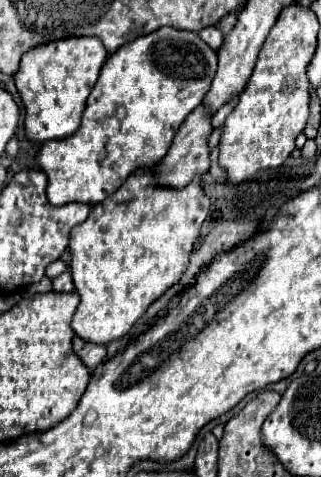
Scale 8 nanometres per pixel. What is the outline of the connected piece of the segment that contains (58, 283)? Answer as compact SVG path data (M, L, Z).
M65 271L63 275L53 279L53 291L73 291L73 289L75 287L73 287L73 279L71 279L69 271Z

